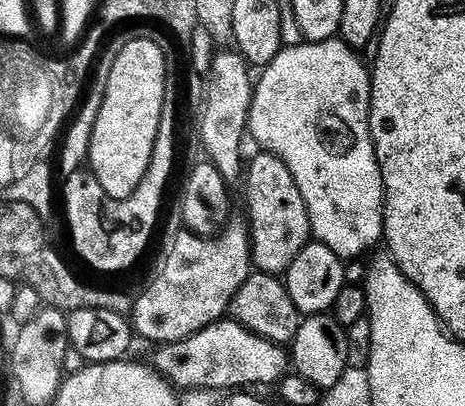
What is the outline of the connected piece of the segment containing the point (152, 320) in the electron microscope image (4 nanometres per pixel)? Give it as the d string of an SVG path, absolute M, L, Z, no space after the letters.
M228 224L223 232L213 237L199 237L196 233L182 231L175 237L171 250L167 253L167 262L163 270L155 277L155 282L133 301L133 312L129 320L134 332L139 333L147 341L159 341L160 346L171 345L174 341L183 341L192 337L214 321L224 320L225 314L230 310L231 300L235 292L249 279L253 272L251 259L251 235L246 224Z

